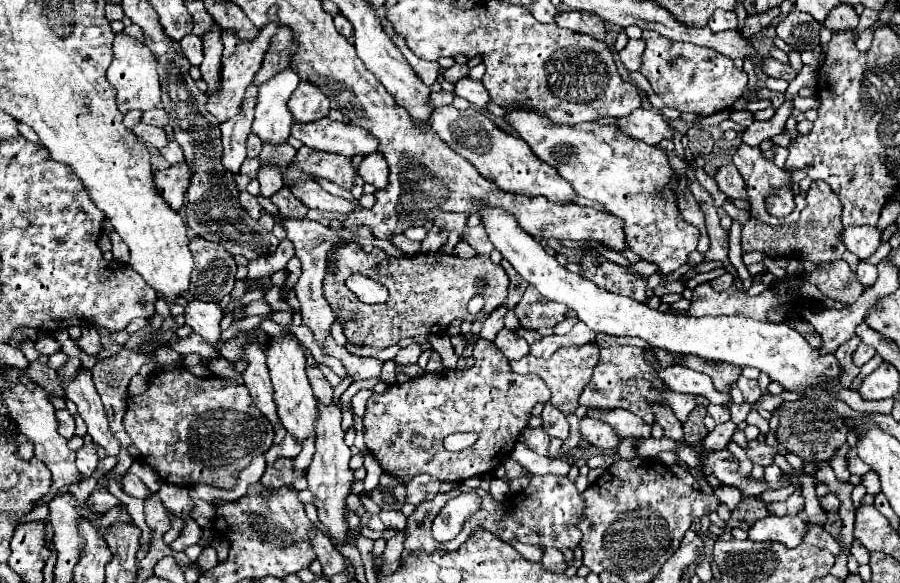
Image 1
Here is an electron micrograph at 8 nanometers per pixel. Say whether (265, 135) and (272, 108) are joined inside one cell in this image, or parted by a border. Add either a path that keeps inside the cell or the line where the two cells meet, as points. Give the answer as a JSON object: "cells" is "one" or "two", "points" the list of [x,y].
{"cells":"one","points":[[268,122]]}

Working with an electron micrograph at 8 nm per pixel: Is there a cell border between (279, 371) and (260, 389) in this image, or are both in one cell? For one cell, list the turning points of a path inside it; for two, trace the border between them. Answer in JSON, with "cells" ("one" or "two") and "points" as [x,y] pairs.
{"cells":"two","points":[[265,350],[266,361],[268,364],[269,376],[273,387],[274,401],[276,402],[278,417],[280,418],[281,424],[286,428],[287,434]]}

